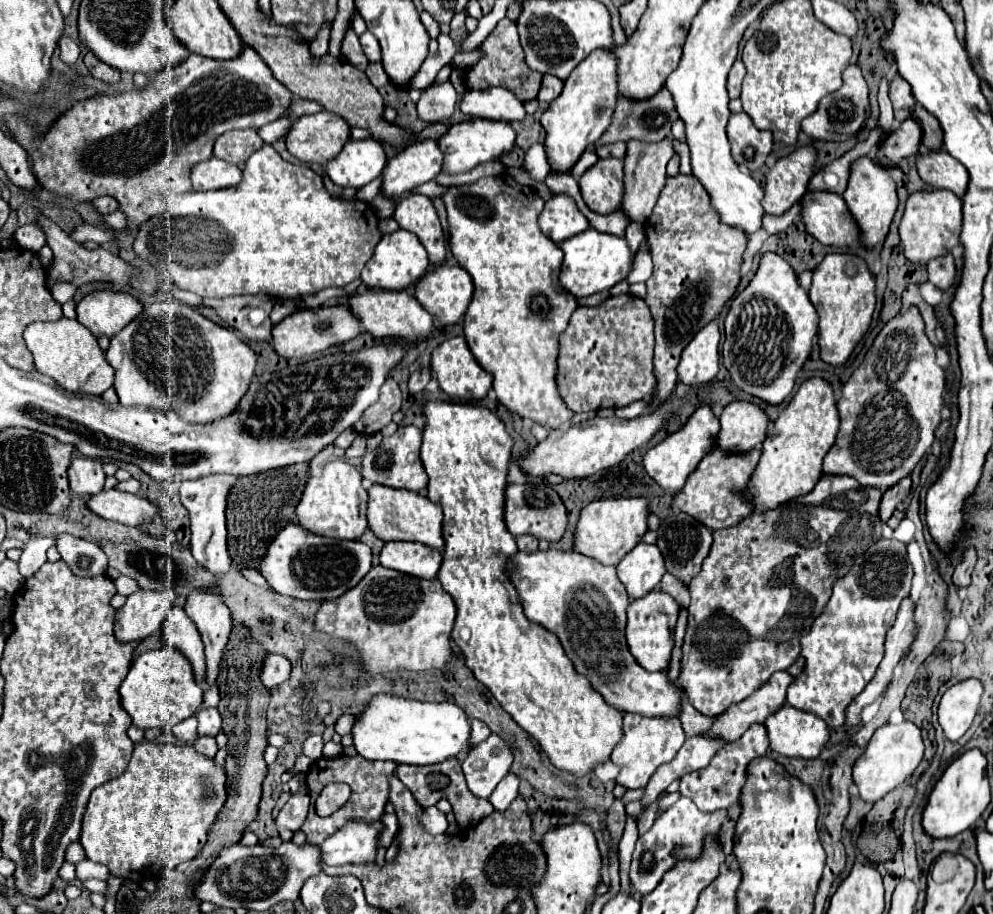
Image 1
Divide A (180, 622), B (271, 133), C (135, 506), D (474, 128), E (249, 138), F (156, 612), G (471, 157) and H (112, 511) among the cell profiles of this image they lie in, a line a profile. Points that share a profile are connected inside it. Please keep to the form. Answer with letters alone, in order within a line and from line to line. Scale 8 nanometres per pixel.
A
B
C H
D G
E
F

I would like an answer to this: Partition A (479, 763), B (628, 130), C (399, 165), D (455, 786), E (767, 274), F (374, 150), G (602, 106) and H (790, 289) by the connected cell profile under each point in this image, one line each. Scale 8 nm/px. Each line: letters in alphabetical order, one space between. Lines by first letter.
A
B
C
D
E H
F
G

